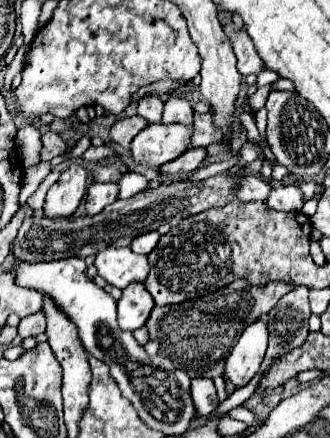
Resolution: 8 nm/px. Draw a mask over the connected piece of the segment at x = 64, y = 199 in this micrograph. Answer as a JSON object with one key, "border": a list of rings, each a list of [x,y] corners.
{"border":[[[73,161],[59,177],[59,181],[49,189],[45,197],[45,215],[47,217],[69,217],[79,207],[87,191],[87,169],[83,163]]]}

